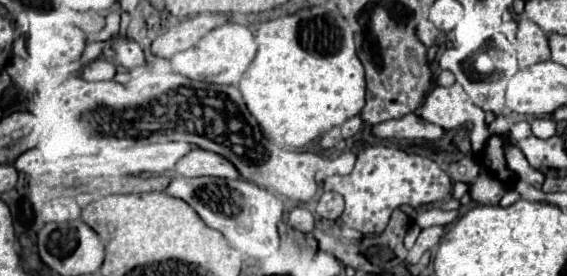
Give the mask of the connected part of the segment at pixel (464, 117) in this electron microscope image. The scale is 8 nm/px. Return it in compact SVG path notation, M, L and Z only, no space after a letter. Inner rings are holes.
M456 83L430 91L420 107L420 117L442 129L458 129L466 123L476 125L478 121L484 123L484 111L476 109L476 105L464 97L464 89Z

